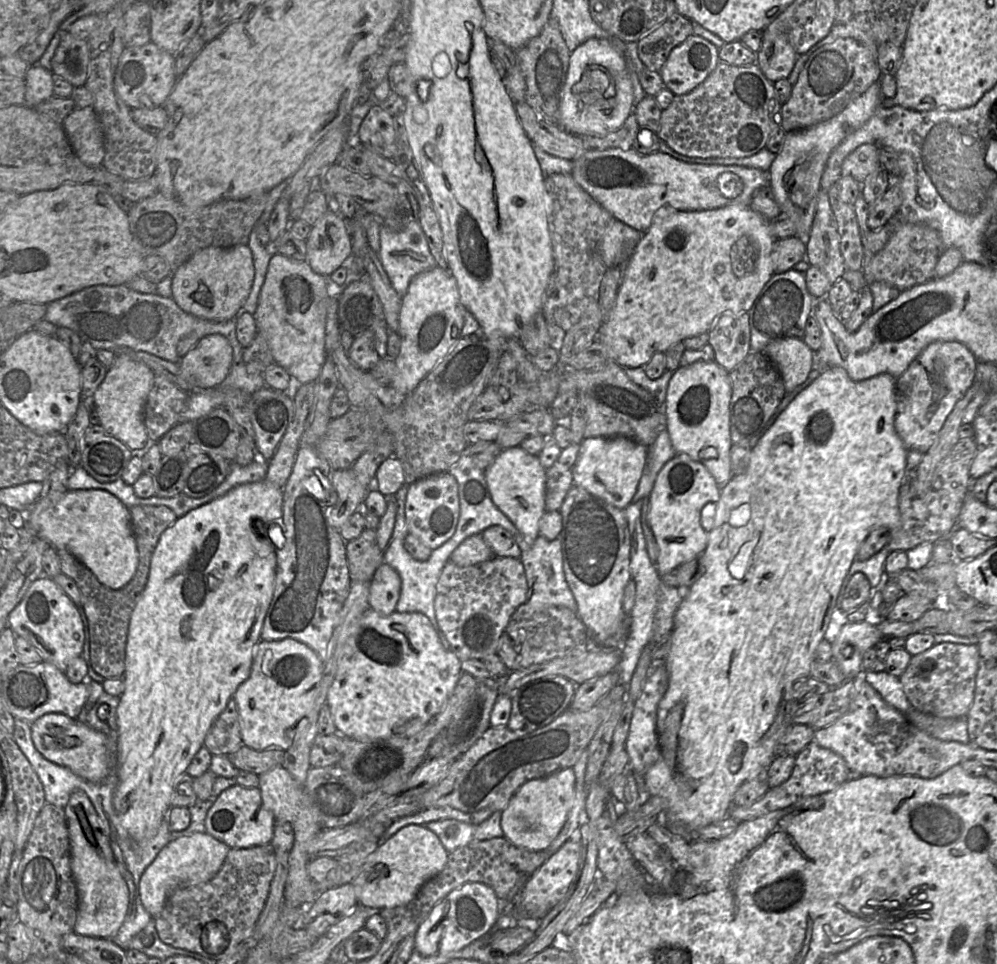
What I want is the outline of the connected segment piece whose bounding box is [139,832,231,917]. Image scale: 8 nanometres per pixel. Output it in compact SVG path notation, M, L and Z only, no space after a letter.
M197 832L171 840L162 848L140 878L139 892L145 909L152 917L157 917L176 889L210 881L219 872L230 849L227 844L206 832Z

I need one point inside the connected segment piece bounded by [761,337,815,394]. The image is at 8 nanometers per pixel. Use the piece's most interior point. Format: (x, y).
(793, 358)

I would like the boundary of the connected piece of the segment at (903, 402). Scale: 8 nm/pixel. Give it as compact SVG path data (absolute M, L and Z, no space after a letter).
M935 341L896 379L894 426L908 450L924 454L932 447L956 403L975 382L977 364L977 358L963 343Z

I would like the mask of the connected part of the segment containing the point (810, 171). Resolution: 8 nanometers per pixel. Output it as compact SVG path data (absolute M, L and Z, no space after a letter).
M875 82L863 94L849 103L842 112L831 119L807 128L787 132L783 147L768 171L768 183L782 212L786 212L794 222L796 226L796 237L804 244L807 245L809 241L816 212L817 199L821 190L820 182L829 156L845 138L861 128L875 114L877 109L882 105L882 101L883 95L880 83Z

